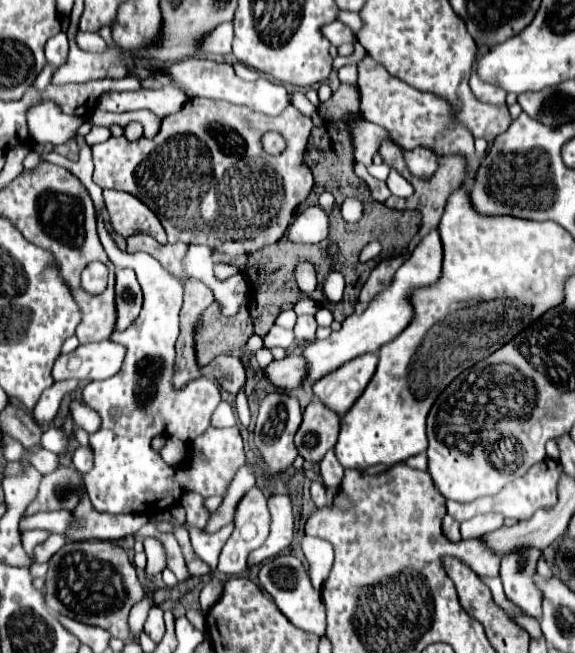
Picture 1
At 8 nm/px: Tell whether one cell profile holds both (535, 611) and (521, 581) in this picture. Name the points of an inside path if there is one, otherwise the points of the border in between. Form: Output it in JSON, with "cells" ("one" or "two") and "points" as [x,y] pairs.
{"cells":"one","points":[[522,596]]}

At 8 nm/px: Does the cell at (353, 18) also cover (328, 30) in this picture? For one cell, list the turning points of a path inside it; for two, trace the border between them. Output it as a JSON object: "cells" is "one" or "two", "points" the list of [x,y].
{"cells":"two","points":[[336,20],[341,21],[341,23],[344,23],[345,25],[348,25],[355,33]]}

